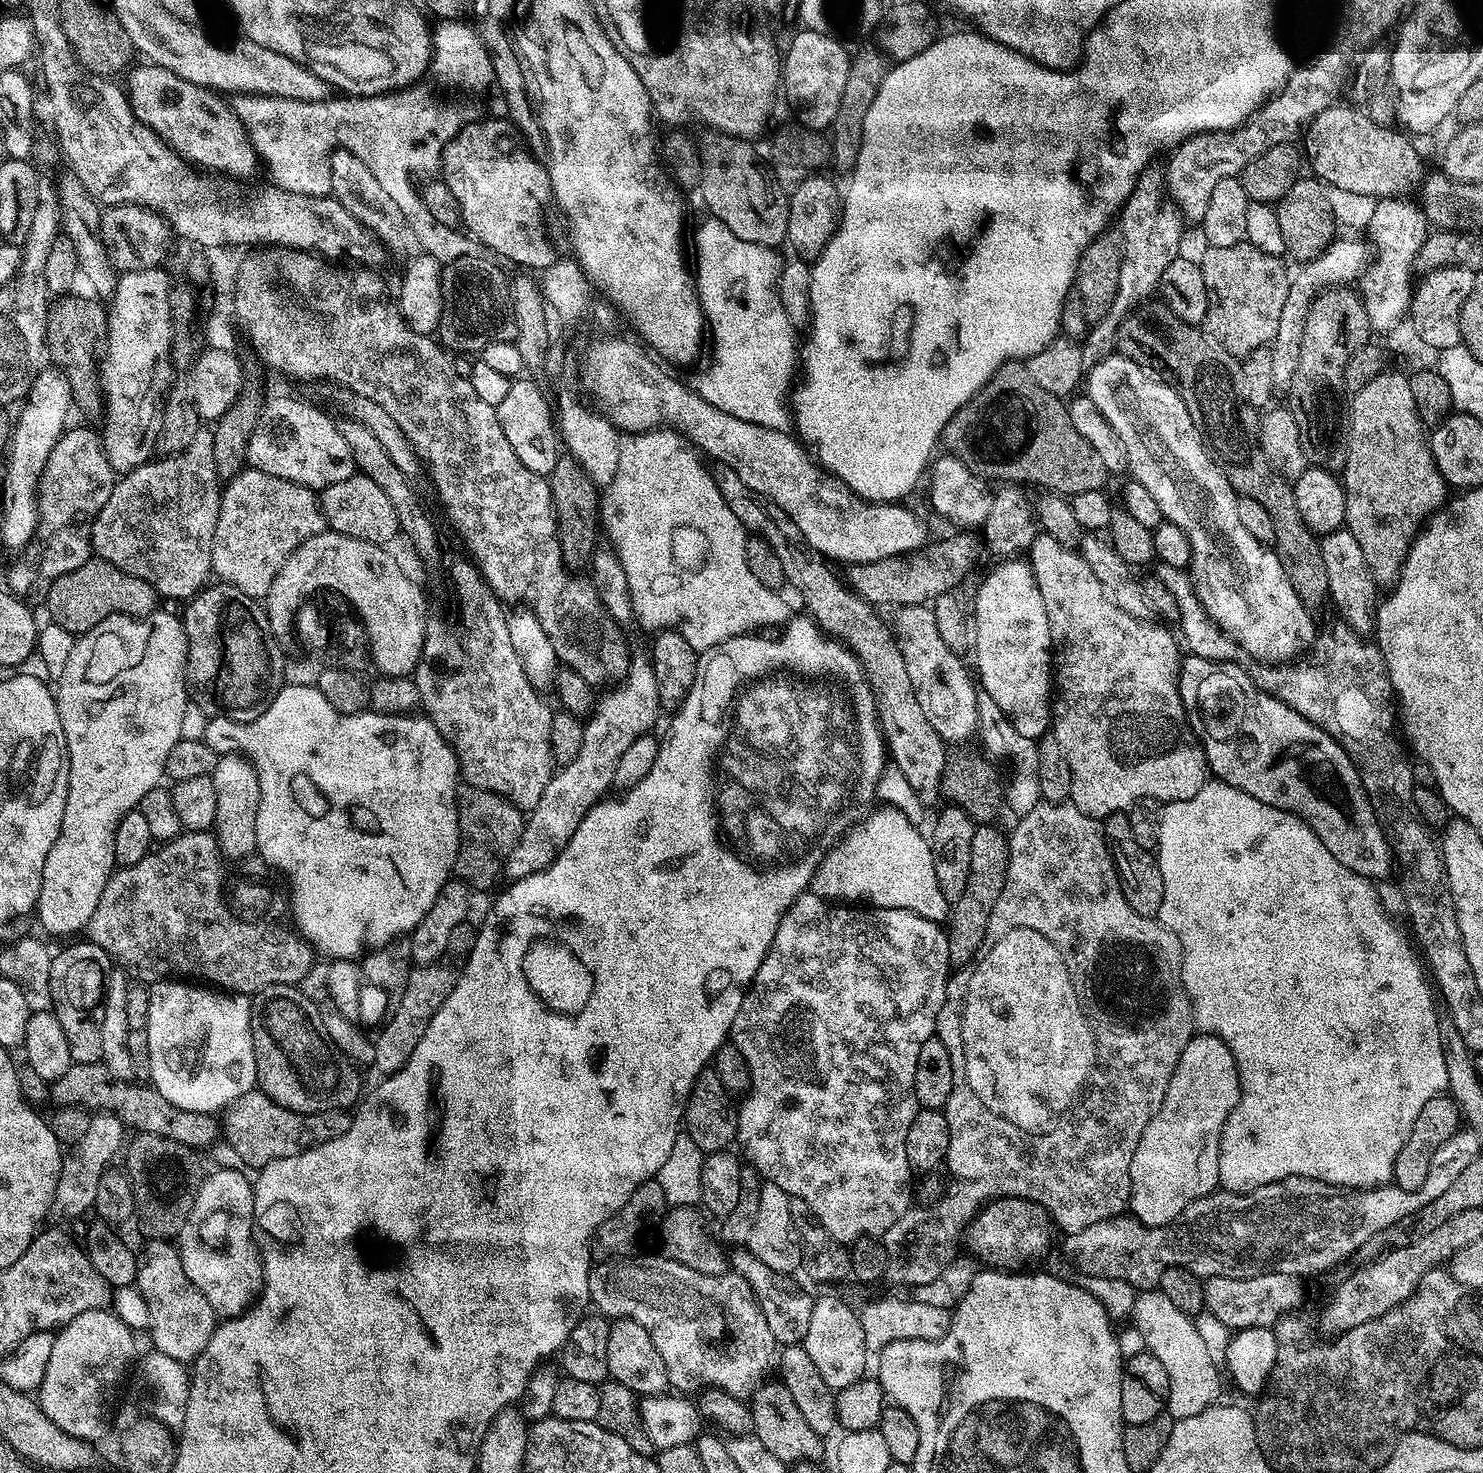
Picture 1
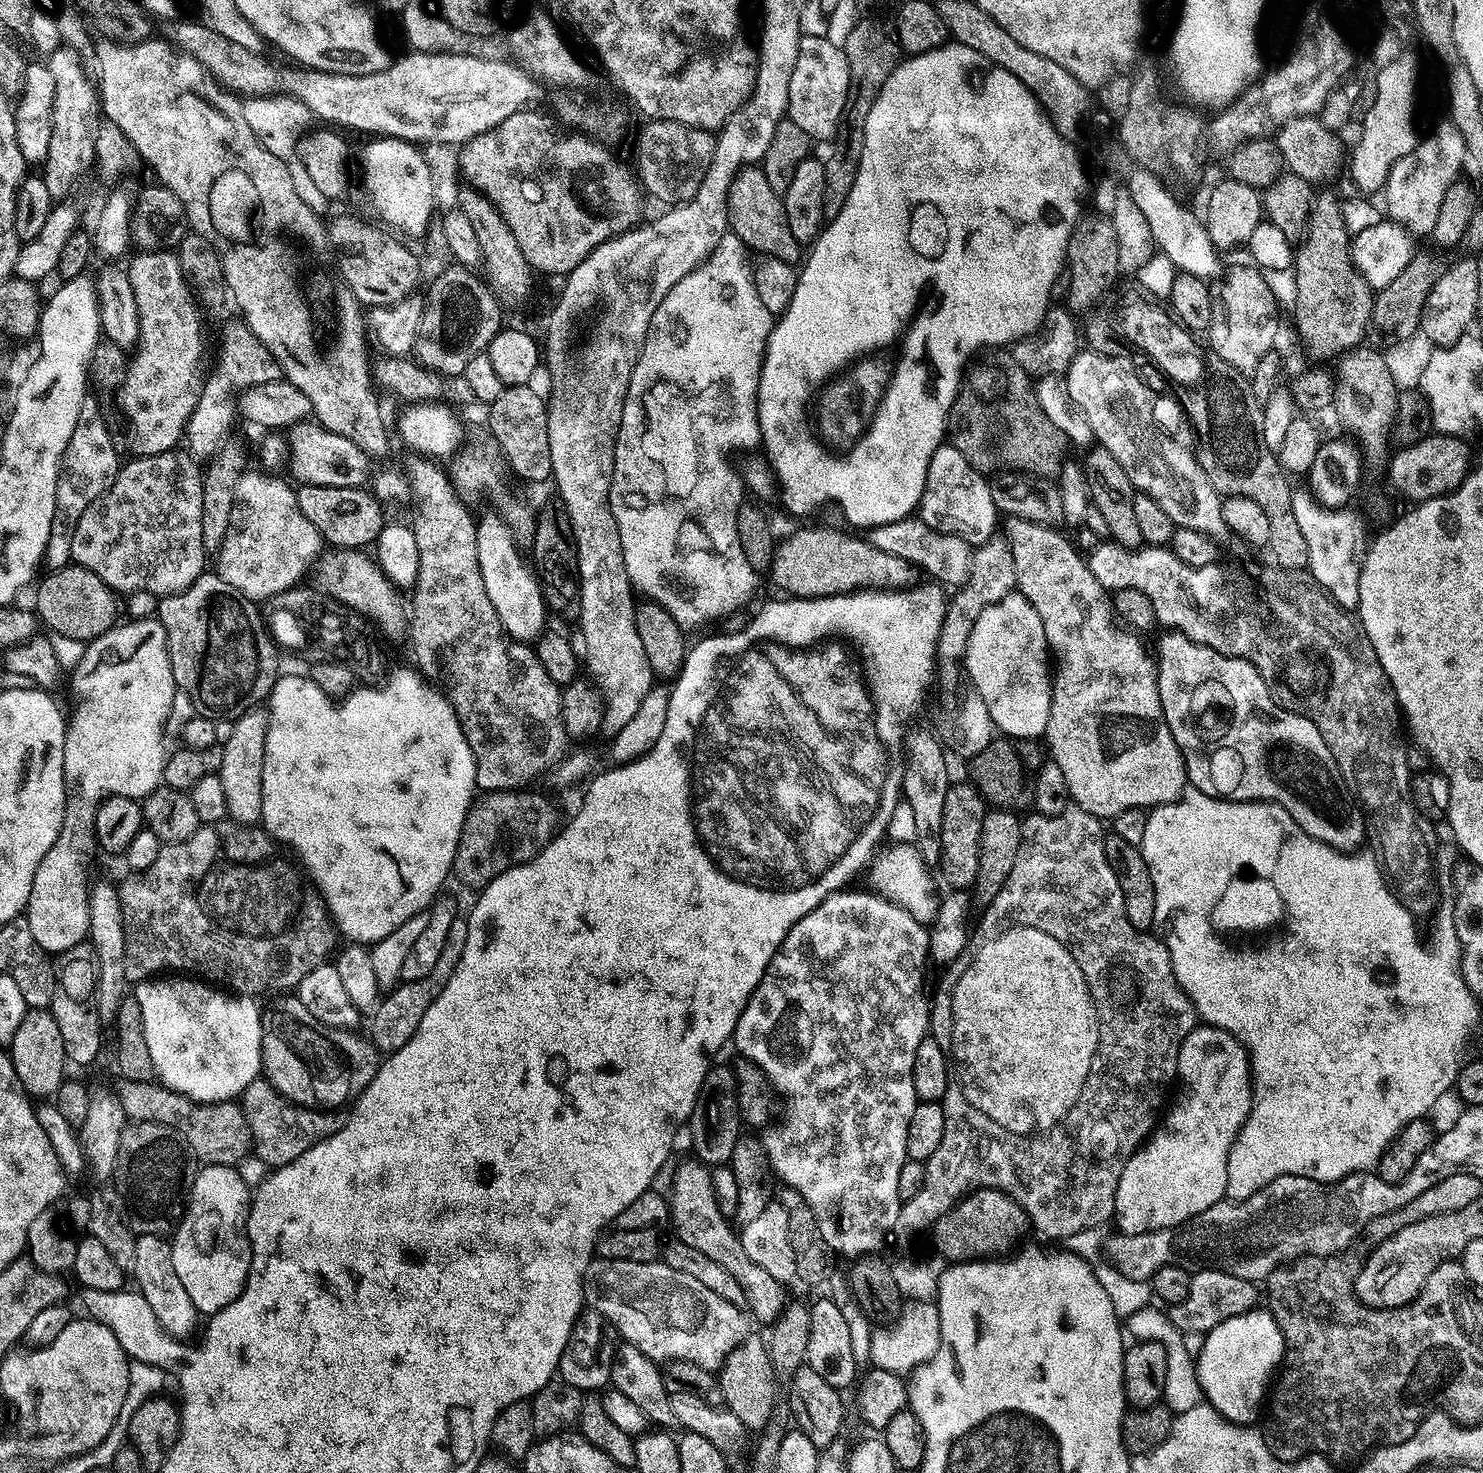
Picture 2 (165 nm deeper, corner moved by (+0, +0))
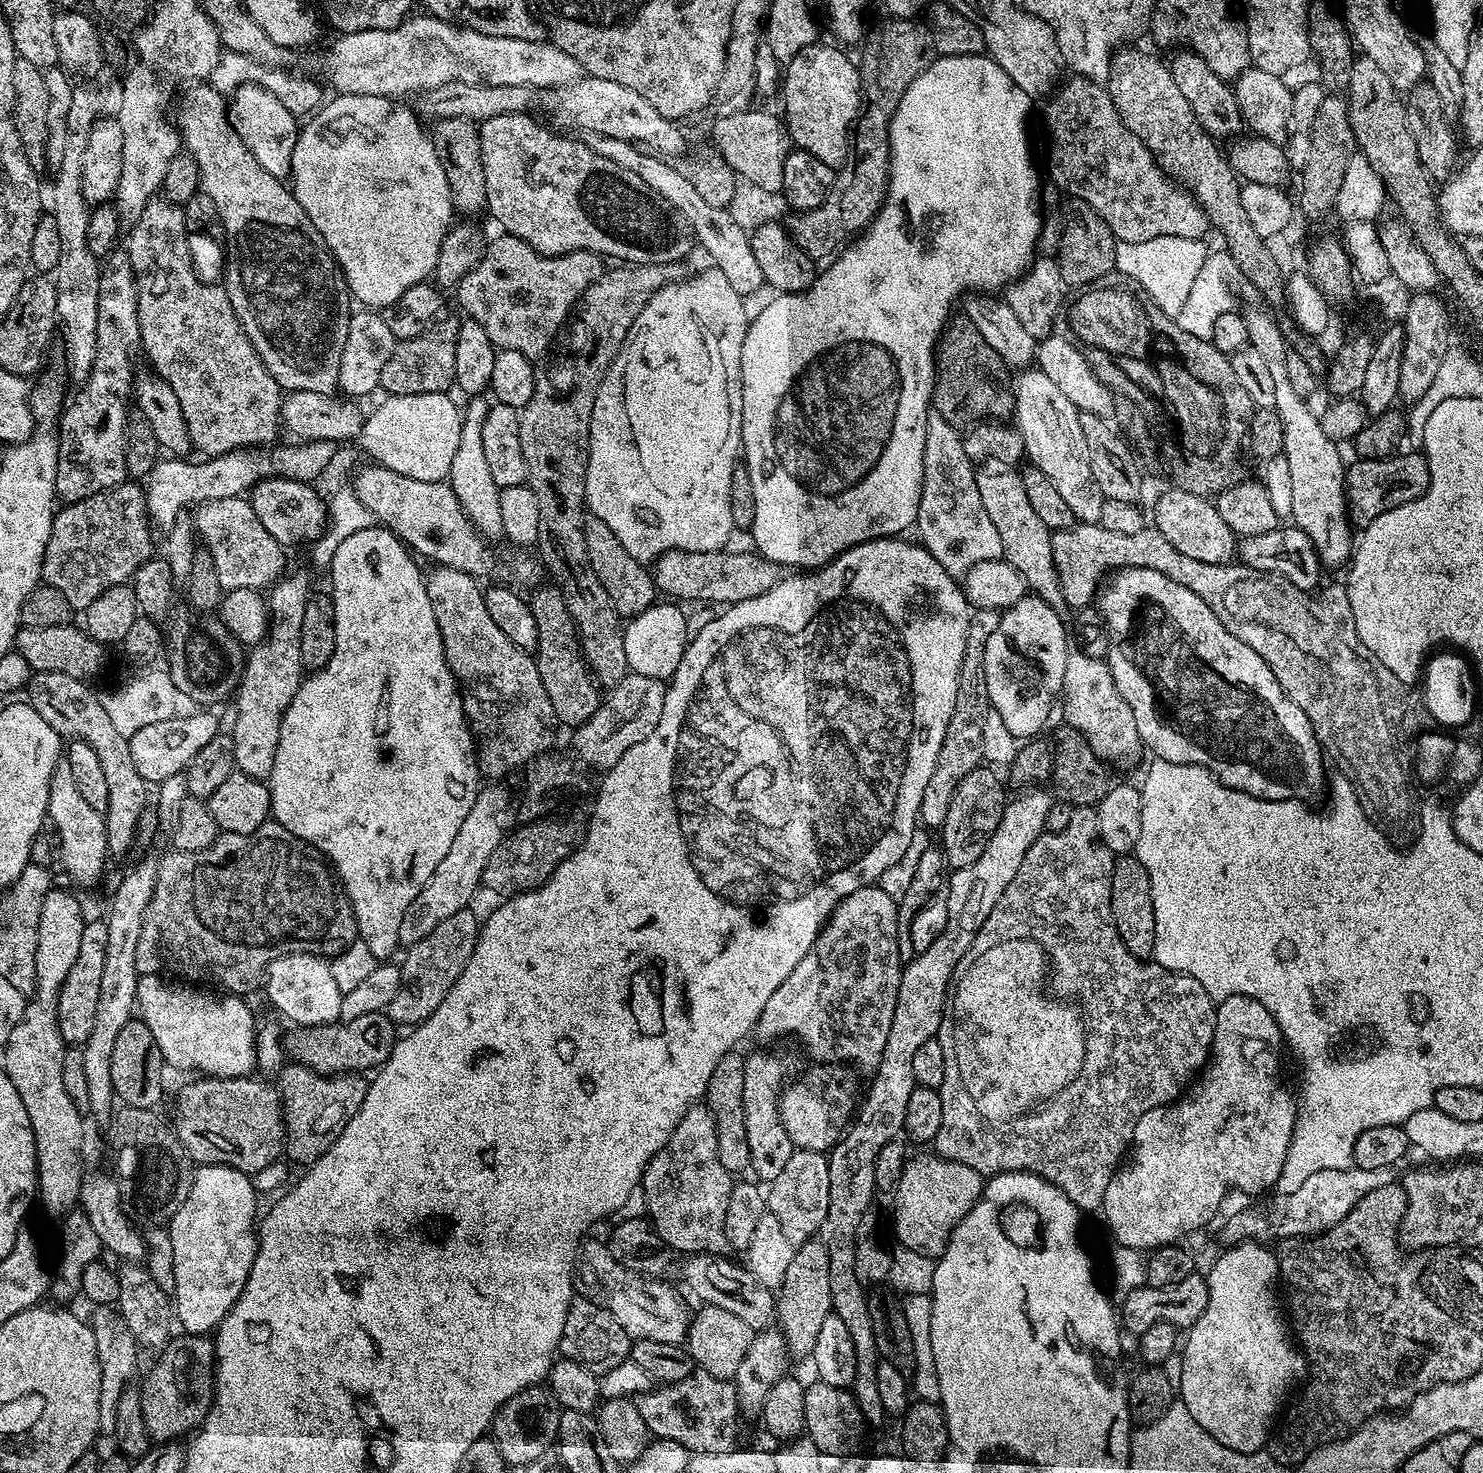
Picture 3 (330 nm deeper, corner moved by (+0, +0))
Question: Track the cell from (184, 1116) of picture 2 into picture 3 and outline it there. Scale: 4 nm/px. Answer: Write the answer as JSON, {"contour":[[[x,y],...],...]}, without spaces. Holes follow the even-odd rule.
{"contour":[[[251,1075],[192,1078],[177,1094],[174,1131],[180,1139],[180,1145],[197,1165],[221,1164],[245,1174],[253,1174],[284,1156],[284,1109],[280,1103],[280,1089],[275,1083],[252,1079]]]}

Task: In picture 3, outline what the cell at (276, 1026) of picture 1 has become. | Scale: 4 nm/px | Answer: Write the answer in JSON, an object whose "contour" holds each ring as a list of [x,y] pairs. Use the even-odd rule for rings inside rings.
{"contour":[[[384,1012],[362,1014],[362,1018],[334,1024],[296,1026],[291,1030],[293,1032],[289,1036],[285,1035],[282,1040],[287,1055],[295,1063],[304,1064],[324,1076],[339,1076],[350,1072],[364,1074],[367,1068],[379,1069],[381,1064],[387,1062],[398,1039],[397,1025]]]}

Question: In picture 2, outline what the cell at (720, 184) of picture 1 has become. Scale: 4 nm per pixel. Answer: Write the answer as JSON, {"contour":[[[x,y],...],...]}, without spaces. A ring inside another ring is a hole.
{"contour":[[[744,167],[733,184],[728,196],[728,223],[731,235],[737,236],[749,249],[760,252],[761,257],[781,260],[796,266],[801,263],[801,241],[790,234],[790,222],[786,222],[786,210],[783,199],[766,182],[763,167]]]}

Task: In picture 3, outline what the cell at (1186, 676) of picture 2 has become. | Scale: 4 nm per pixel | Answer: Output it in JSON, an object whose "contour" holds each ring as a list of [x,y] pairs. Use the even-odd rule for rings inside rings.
{"contour":[[[1121,568],[1113,571],[1107,577],[1106,583],[1099,589],[1098,604],[1099,600],[1101,616],[1099,619],[1102,621],[1103,634],[1108,639],[1106,657],[1108,669],[1114,678],[1114,686],[1118,690],[1118,694],[1130,706],[1130,714],[1134,714],[1134,726],[1138,726],[1141,745],[1147,751],[1149,748],[1155,759],[1179,764],[1197,764],[1210,770],[1213,776],[1219,778],[1227,788],[1233,788],[1263,800],[1312,802],[1315,796],[1320,796],[1323,792],[1325,795],[1324,760],[1326,761],[1326,756],[1320,747],[1319,740],[1312,732],[1310,718],[1306,718],[1306,714],[1302,714],[1299,706],[1293,704],[1289,696],[1284,693],[1278,678],[1274,678],[1270,666],[1266,666],[1266,662],[1261,656],[1254,654],[1254,650],[1250,650],[1250,646],[1246,646],[1246,642],[1238,642],[1238,638],[1234,638],[1234,634],[1230,634],[1230,630],[1226,630],[1226,626],[1222,626],[1222,622],[1218,622],[1214,610],[1210,610],[1210,606],[1206,606],[1206,602],[1202,602],[1202,598],[1198,598],[1198,594],[1194,594],[1194,590],[1174,582],[1174,578],[1166,578],[1166,574],[1162,574],[1158,570]]]}

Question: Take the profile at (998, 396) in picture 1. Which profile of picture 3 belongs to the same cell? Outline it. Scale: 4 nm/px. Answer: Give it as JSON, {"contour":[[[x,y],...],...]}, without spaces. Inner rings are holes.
{"contour":[[[963,314],[953,315],[938,341],[931,407],[955,426],[962,425],[963,420],[984,422],[989,418],[1011,417],[1016,400],[1012,397],[1011,387],[1000,381],[1005,368],[1004,360],[986,344],[974,322]]]}

